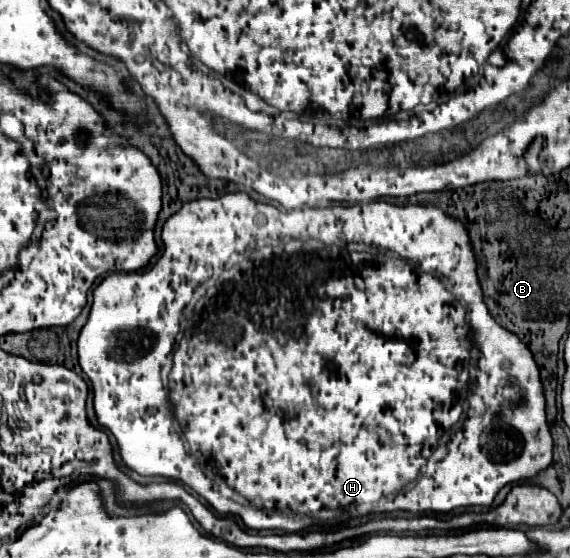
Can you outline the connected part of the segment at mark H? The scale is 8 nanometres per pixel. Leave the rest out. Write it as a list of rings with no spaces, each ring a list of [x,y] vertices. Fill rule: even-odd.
[[[232,192],[232,194],[224,194],[224,196],[222,196],[222,198],[216,198],[216,200],[210,200],[210,198],[202,198],[202,200],[194,200],[194,202],[188,202],[188,204],[184,204],[184,206],[182,206],[182,208],[180,208],[180,212],[176,212],[176,214],[174,214],[174,216],[170,216],[170,218],[168,218],[168,220],[166,220],[166,224],[164,224],[164,232],[162,232],[162,240],[164,240],[164,254],[162,254],[162,256],[160,256],[160,258],[158,258],[158,260],[156,260],[156,264],[154,264],[154,266],[152,266],[152,268],[150,268],[150,270],[146,270],[146,272],[138,272],[138,274],[108,274],[108,276],[106,276],[106,278],[104,278],[104,280],[102,280],[102,282],[100,282],[100,284],[98,284],[98,286],[96,286],[96,290],[94,290],[94,292],[92,292],[92,294],[94,294],[94,302],[92,302],[92,310],[90,310],[90,318],[88,318],[88,322],[86,322],[86,326],[84,326],[84,328],[82,328],[82,332],[80,332],[80,338],[78,338],[78,356],[80,356],[80,366],[82,366],[82,370],[84,370],[84,374],[86,374],[86,376],[88,376],[88,378],[90,378],[90,382],[92,382],[92,388],[94,388],[94,410],[96,410],[96,416],[98,416],[98,422],[100,422],[100,424],[102,424],[102,426],[106,426],[106,428],[108,428],[108,430],[110,430],[110,432],[112,432],[112,434],[114,434],[114,436],[116,436],[116,440],[118,440],[118,446],[120,446],[120,454],[122,454],[122,460],[124,460],[124,462],[126,462],[126,466],[128,466],[128,468],[132,468],[132,470],[136,470],[136,472],[138,472],[138,474],[142,474],[142,476],[162,476],[162,478],[170,478],[170,480],[178,480],[178,482],[182,482],[182,484],[186,484],[186,486],[190,486],[190,488],[192,488],[192,490],[196,490],[196,492],[198,492],[198,494],[200,494],[200,496],[202,496],[202,498],[204,498],[204,500],[206,500],[206,502],[208,502],[208,504],[210,504],[210,506],[212,506],[212,508],[214,508],[214,510],[216,510],[216,512],[218,512],[218,514],[232,514],[232,516],[240,516],[240,518],[242,518],[242,522],[244,522],[244,524],[246,524],[246,526],[248,526],[248,528],[252,528],[252,530],[284,530],[284,532],[300,532],[300,530],[316,530],[316,528],[318,528],[318,526],[330,526],[330,524],[334,524],[334,522],[330,522],[330,520],[336,520],[336,522],[340,522],[340,520],[346,520],[346,518],[350,518],[350,512],[352,512],[352,514],[354,514],[354,510],[356,510],[356,514],[354,514],[354,516],[366,516],[366,514],[370,514],[370,512],[394,512],[394,510],[406,510],[406,512],[412,512],[412,514],[422,514],[422,512],[450,512],[450,510],[454,510],[454,508],[460,508],[460,506],[490,506],[490,504],[492,504],[492,500],[494,500],[494,496],[496,496],[496,494],[498,494],[498,490],[500,490],[500,488],[502,488],[502,486],[506,486],[506,484],[510,484],[510,482],[518,482],[518,480],[522,480],[522,478],[532,478],[532,476],[534,476],[534,474],[538,474],[538,472],[540,472],[540,470],[544,470],[544,468],[546,468],[546,466],[548,466],[548,464],[550,464],[550,462],[552,462],[552,436],[550,436],[550,430],[548,430],[548,426],[546,426],[546,412],[544,412],[544,406],[546,406],[546,402],[544,402],[544,390],[542,390],[542,384],[540,384],[540,374],[538,374],[538,366],[536,366],[536,364],[534,364],[534,358],[532,358],[532,354],[530,354],[530,350],[528,350],[528,348],[526,348],[526,346],[524,346],[524,344],[522,344],[522,342],[520,342],[520,340],[518,340],[518,336],[516,336],[516,334],[512,334],[512,332],[508,332],[508,330],[504,330],[504,328],[502,328],[502,326],[498,326],[498,324],[496,324],[496,322],[494,322],[494,320],[492,320],[492,316],[490,316],[490,314],[488,314],[488,309],[487,309],[487,306],[486,306],[486,304],[484,304],[484,300],[483,300],[483,294],[482,294],[482,290],[481,290],[481,287],[480,287],[480,286],[478,286],[478,278],[476,278],[476,260],[474,260],[474,254],[472,254],[472,246],[470,246],[470,240],[468,240],[468,232],[466,232],[466,228],[464,228],[464,226],[462,226],[462,224],[460,224],[460,222],[458,222],[458,220],[454,220],[454,218],[450,218],[450,216],[446,216],[446,214],[444,214],[444,212],[442,212],[442,210],[438,210],[438,208],[432,208],[432,206],[394,206],[394,204],[388,204],[388,202],[374,202],[374,204],[364,204],[364,206],[360,206],[360,204],[356,204],[356,206],[332,206],[332,208],[312,208],[312,210],[300,210],[300,212],[296,212],[296,214],[294,214],[294,212],[284,212],[284,210],[278,210],[278,208],[274,208],[274,206],[270,206],[270,204],[260,204],[260,202],[254,202],[254,200],[252,200],[252,198],[250,198],[250,196],[246,196],[246,194],[244,194],[244,192]],[[322,234],[332,234],[332,236],[338,236],[338,238],[340,238],[340,240],[341,240],[341,241],[342,241],[342,242],[343,242],[343,241],[344,241],[344,242],[346,242],[346,243],[349,243],[349,242],[354,242],[354,243],[356,243],[356,244],[368,244],[368,246],[370,246],[370,248],[371,248],[371,254],[368,254],[368,252],[366,252],[366,250],[350,250],[350,248],[340,248],[340,246],[336,246],[336,244],[324,244],[324,242],[320,242],[320,240],[310,240],[310,242],[308,242],[308,240],[309,240],[309,239],[310,239],[310,236],[322,236]],[[216,268],[220,268],[220,272],[218,272],[218,280],[216,280],[216,282],[210,282],[210,286],[208,286],[208,288],[206,288],[206,286],[204,286],[204,290],[202,290],[202,288],[200,288],[200,292],[198,292],[198,296],[196,296],[196,300],[194,300],[194,314],[196,314],[196,310],[198,310],[198,312],[200,312],[200,316],[198,316],[198,322],[196,322],[196,324],[194,324],[194,322],[192,322],[192,324],[182,324],[182,318],[184,318],[184,304],[188,304],[188,300],[192,300],[192,292],[196,292],[196,288],[198,288],[198,286],[200,286],[200,284],[202,284],[202,282],[204,282],[204,280],[208,280],[208,276],[212,276],[212,272],[214,272],[214,270],[216,270]],[[428,270],[436,270],[436,274],[438,274],[438,276],[440,276],[440,278],[442,278],[442,280],[446,280],[446,284],[448,284],[448,292],[446,292],[446,288],[444,288],[444,286],[442,286],[442,282],[440,282],[440,280],[438,280],[438,276],[434,276],[434,274],[432,274],[432,272],[428,272]],[[450,292],[452,292],[452,294],[454,294],[454,296],[456,296],[456,298],[462,298],[462,301],[463,301],[463,300],[464,300],[464,304],[465,304],[465,306],[466,306],[466,308],[464,308],[464,306],[460,306],[460,304],[456,304],[456,300],[454,300],[454,296],[452,296],[452,294],[450,294]],[[174,346],[176,346],[176,350],[172,350],[172,356],[174,356],[174,368],[172,368],[172,374],[170,374],[170,388],[167,388],[167,387],[164,387],[164,385],[163,385],[163,384],[162,384],[162,382],[161,382],[161,379],[160,379],[160,376],[161,376],[161,370],[162,370],[162,368],[163,368],[163,364],[164,364],[164,354],[165,354],[165,353],[164,353],[164,352],[165,352],[165,351],[167,351],[167,354],[168,354],[168,355],[170,355],[170,351],[171,351],[171,350],[170,350],[170,349],[171,349],[171,348],[174,348]],[[468,356],[470,356],[470,358],[469,358],[469,361],[468,361],[468,362],[469,362],[469,364],[470,364],[470,366],[471,366],[471,367],[472,367],[472,368],[474,368],[474,369],[469,369],[469,372],[470,372],[470,374],[468,374],[468,368],[466,368],[466,366],[464,366],[464,368],[458,368],[458,364],[462,364],[462,362],[466,362],[466,360],[468,360]],[[504,360],[506,360],[506,362],[508,362],[508,366],[502,366],[502,362],[504,362]],[[518,386],[520,386],[520,390],[522,390],[522,394],[524,394],[524,402],[520,402],[520,404],[518,404],[518,402],[516,402],[516,400],[514,400],[514,392],[518,392]],[[466,396],[468,396],[468,404],[472,404],[472,398],[474,398],[474,400],[476,400],[476,404],[474,404],[474,406],[472,406],[472,412],[468,412],[468,420],[464,420],[464,424],[460,424],[460,426],[458,426],[458,430],[456,430],[456,422],[462,422],[462,420],[460,420],[460,418],[462,418],[462,400],[466,400]],[[508,402],[510,402],[510,404],[512,404],[512,412],[510,412],[510,414],[506,414],[506,412],[504,412],[504,406],[508,406]],[[444,434],[445,434],[445,435],[446,435],[446,436],[447,436],[447,437],[448,437],[448,439],[449,439],[449,440],[448,440],[448,443],[447,443],[447,445],[446,445],[446,446],[443,446],[443,445],[441,445],[441,440],[440,440],[440,438],[442,438],[442,436],[444,436]]]

